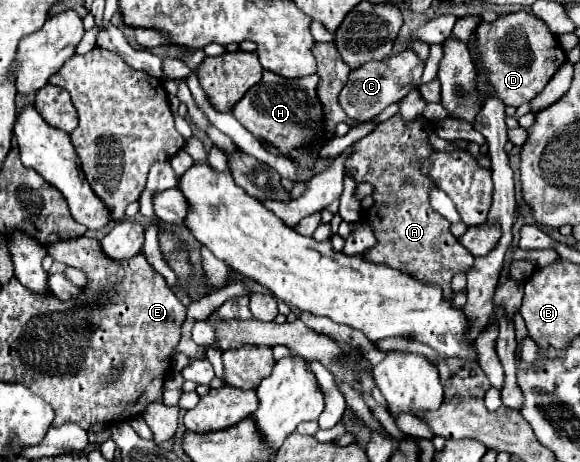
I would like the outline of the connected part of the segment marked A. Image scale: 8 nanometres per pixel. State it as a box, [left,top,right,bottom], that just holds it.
[344,114,474,300]

